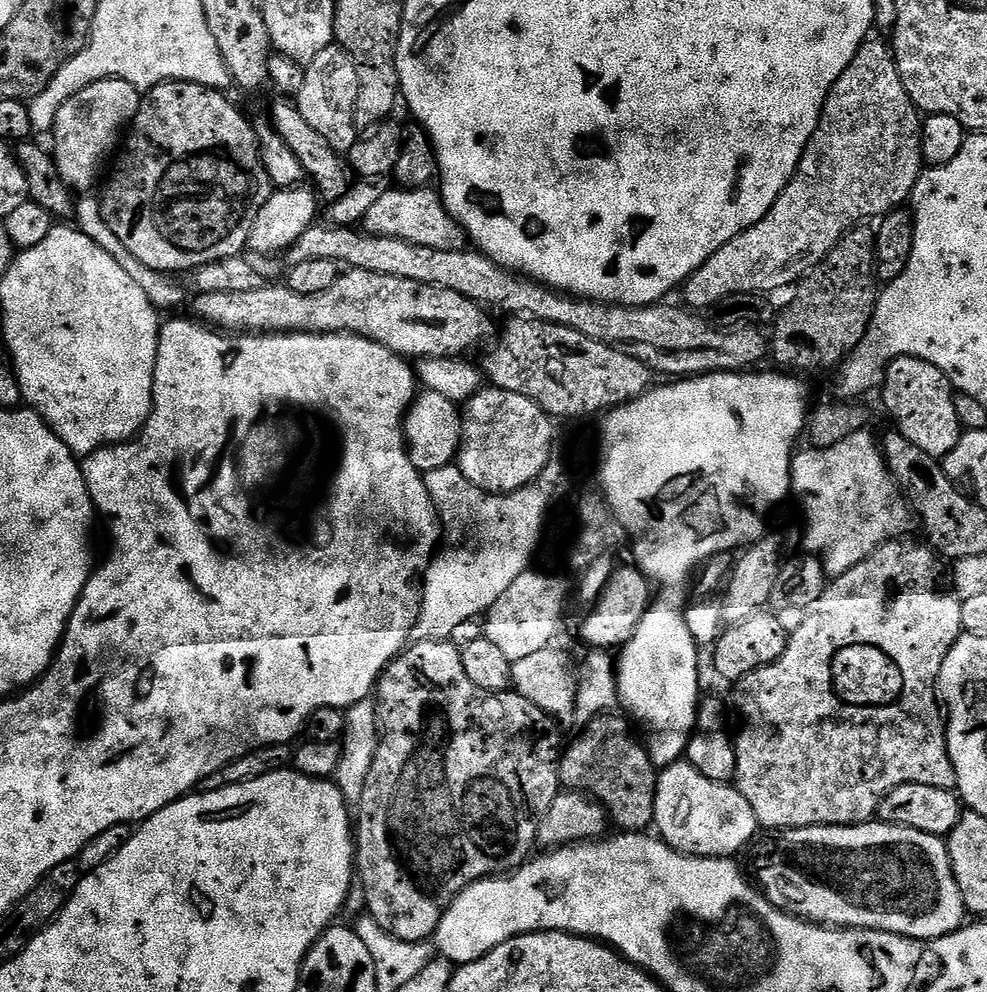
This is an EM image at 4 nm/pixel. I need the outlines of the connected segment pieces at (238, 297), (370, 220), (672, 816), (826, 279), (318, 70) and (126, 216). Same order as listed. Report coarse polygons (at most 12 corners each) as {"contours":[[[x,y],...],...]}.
{"contours":[[[366,270],[318,294],[202,292],[236,334],[346,332],[405,358],[491,341],[454,290]],[[392,186],[363,227],[434,250],[467,232],[435,187]],[[691,762],[659,773],[659,839],[732,858],[757,839],[740,789]],[[851,228],[774,320],[793,373],[843,364],[878,295],[876,233]],[[341,45],[307,61],[294,103],[346,154],[356,145],[358,70]],[[221,89],[143,93],[107,225],[152,271],[248,248],[274,185]]]}

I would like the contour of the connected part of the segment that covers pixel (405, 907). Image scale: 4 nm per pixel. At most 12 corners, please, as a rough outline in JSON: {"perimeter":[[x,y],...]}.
{"perimeter":[[417,639],[355,871],[399,939],[520,867],[562,791],[552,716]]}

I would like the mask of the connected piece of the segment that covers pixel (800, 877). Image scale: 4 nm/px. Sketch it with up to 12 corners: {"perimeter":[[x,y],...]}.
{"perimeter":[[897,824],[782,828],[755,883],[821,926],[965,923],[948,845]]}

